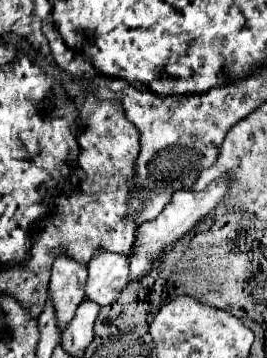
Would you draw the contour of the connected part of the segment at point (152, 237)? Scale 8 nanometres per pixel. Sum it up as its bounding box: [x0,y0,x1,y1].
[129,178,229,280]

